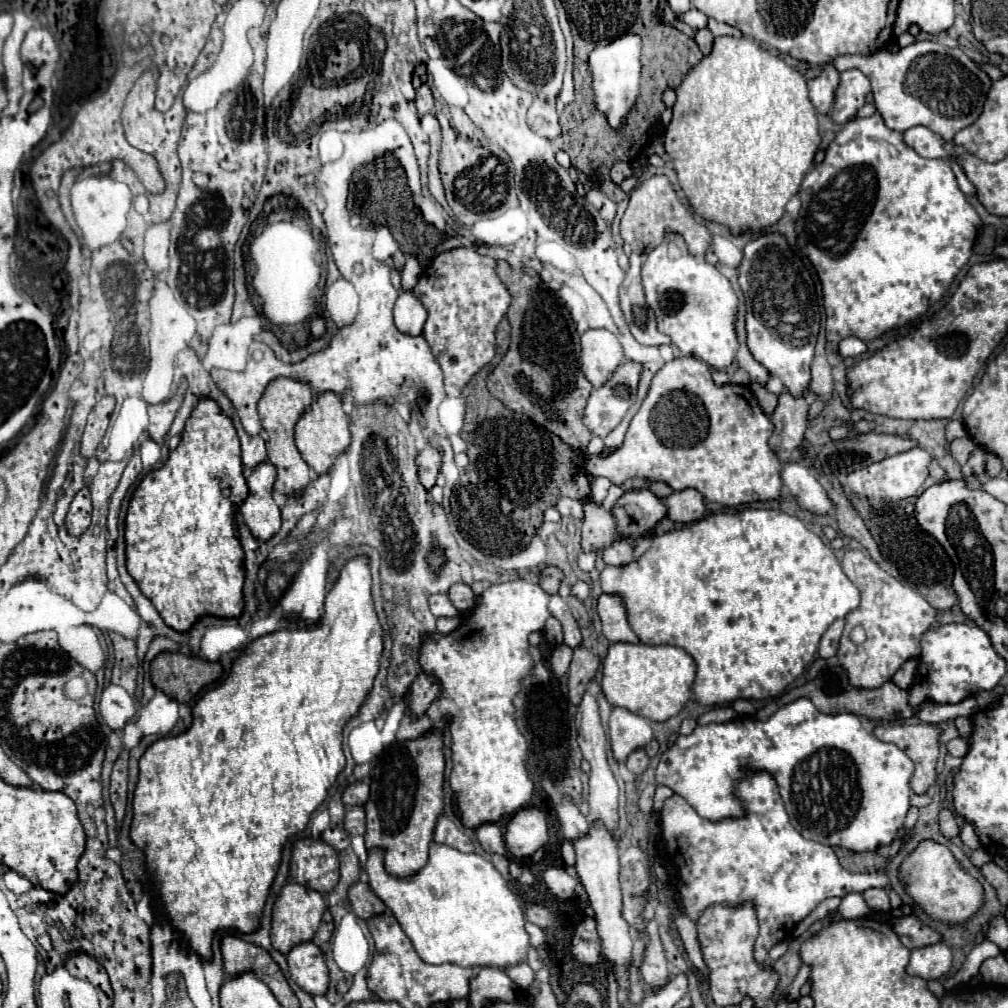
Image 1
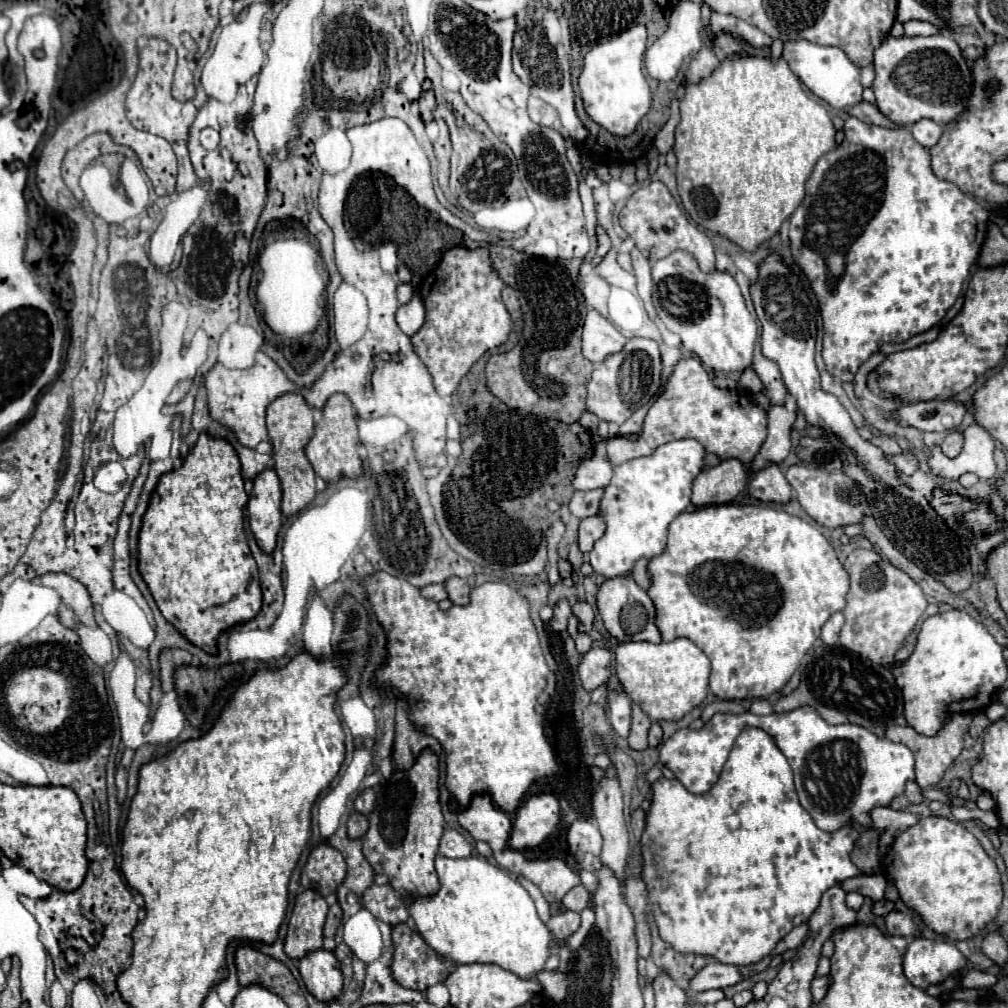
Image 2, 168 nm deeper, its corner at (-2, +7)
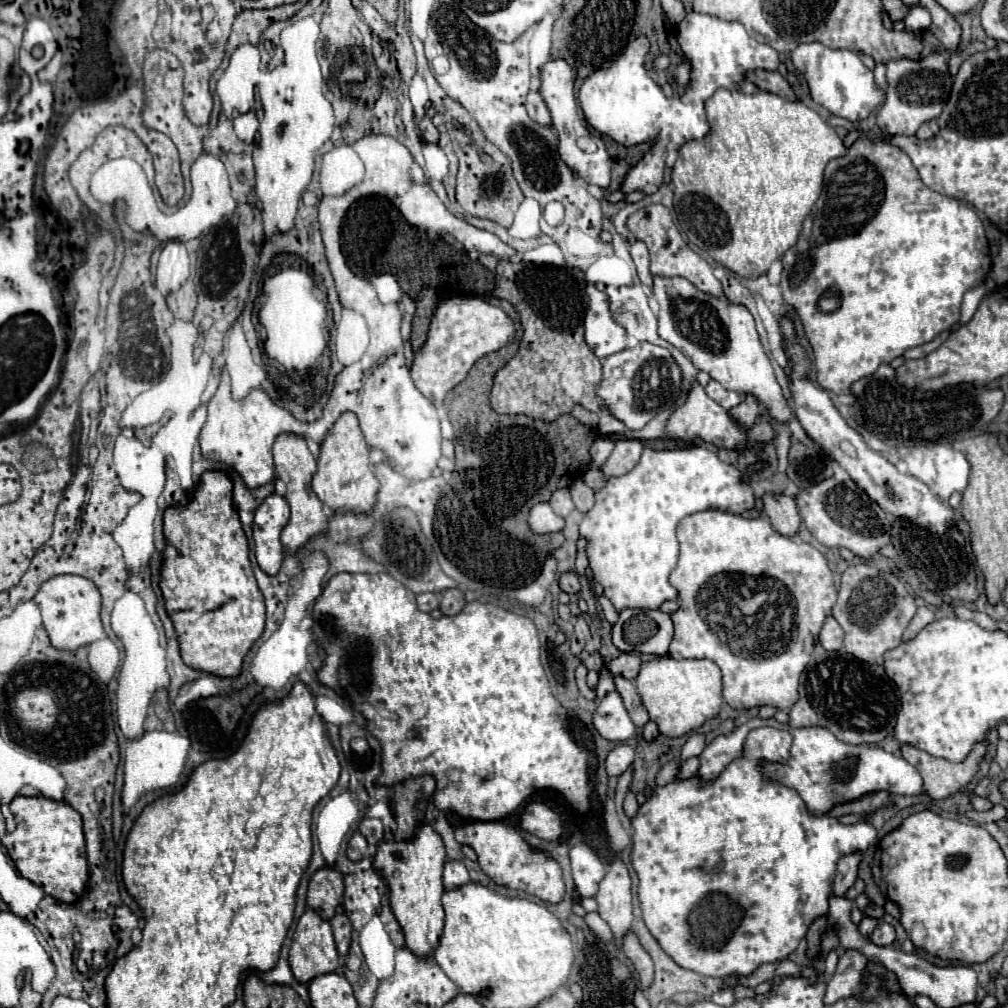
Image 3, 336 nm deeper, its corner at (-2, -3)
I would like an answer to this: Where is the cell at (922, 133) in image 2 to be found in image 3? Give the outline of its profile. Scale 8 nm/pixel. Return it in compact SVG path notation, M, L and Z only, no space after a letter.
M927 121L927 123L923 123L921 127L919 127L919 131L917 131L917 139L929 139L929 137L933 137L935 133L939 131L939 125L937 125L937 121Z

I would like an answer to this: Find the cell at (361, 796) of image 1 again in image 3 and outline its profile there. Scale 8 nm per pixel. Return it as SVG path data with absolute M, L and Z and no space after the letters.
M363 817L359 823L359 833L363 833L363 837L371 843L377 845L383 839L383 823L381 819L371 819L371 817Z

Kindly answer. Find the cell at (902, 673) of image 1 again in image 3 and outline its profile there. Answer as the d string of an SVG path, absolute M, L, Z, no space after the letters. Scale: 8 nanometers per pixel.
M919 607L917 613L915 613L915 617L913 617L913 621L909 623L907 631L903 633L903 641L911 641L911 639L913 639L925 625L929 625L931 621L935 621L933 611L931 611L929 607Z

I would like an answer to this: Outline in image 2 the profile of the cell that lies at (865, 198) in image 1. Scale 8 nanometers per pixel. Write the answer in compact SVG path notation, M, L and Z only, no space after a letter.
M849 117L845 121L843 131L845 131L845 141L837 149L825 153L817 161L817 165L811 173L811 177L807 181L807 195L789 219L789 223L791 223L789 225L789 239L791 239L793 259L801 267L805 277L809 279L811 289L813 289L817 301L819 301L823 331L825 331L823 333L823 361L827 365L827 371L841 381L853 381L861 363L865 363L873 353L877 353L883 343L903 343L909 337L917 335L917 333L925 333L925 331L929 331L931 327L935 327L943 321L947 311L953 307L953 303L961 295L963 285L969 281L971 267L975 265L975 261L979 257L979 249L981 249L983 239L985 239L989 215L987 215L987 209L983 205L979 205L973 197L965 195L957 185L947 183L943 179L937 179L933 175L931 155L927 153L927 149L923 145L919 145L913 139L913 135L905 127L893 131L893 129L883 129L883 127L877 127L877 125L863 123L857 117Z

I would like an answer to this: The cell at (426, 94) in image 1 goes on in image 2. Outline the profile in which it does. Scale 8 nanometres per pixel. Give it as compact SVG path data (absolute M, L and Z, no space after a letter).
M425 91L419 99L419 109L421 109L421 117L425 123L429 123L433 119L433 109L435 109L435 95L433 91Z

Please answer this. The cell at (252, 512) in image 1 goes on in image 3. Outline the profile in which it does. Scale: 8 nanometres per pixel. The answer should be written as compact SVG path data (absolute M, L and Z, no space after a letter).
M271 493L265 501L255 509L253 521L253 539L255 539L255 555L259 567L267 575L275 575L283 561L283 545L279 541L281 529L287 525L289 505L287 501Z

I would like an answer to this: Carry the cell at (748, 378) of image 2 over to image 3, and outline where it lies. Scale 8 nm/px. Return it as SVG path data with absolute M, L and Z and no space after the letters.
M747 395L747 397L743 399L743 403L739 403L739 407L733 407L729 413L733 415L733 419L735 419L741 427L749 429L749 427L755 423L755 419L759 417L759 401L757 401L753 395Z

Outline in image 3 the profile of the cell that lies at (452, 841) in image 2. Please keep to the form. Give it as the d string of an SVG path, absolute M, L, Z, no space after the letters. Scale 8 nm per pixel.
M449 859L445 863L445 871L443 871L445 887L459 887L459 883L467 883L467 879L469 879L469 871L459 859Z

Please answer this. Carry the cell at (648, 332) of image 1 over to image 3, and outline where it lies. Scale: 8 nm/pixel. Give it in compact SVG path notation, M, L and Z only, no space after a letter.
M635 241L635 243L631 245L631 259L635 261L637 275L639 275L641 283L643 283L643 285L647 285L647 287L653 287L653 281L651 281L651 279L653 279L653 275L649 273L649 251L647 251L645 243Z

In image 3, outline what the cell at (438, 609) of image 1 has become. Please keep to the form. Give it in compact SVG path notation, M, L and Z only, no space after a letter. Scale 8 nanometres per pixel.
M421 593L417 595L417 607L425 613L433 611L439 607L439 595L437 593Z

